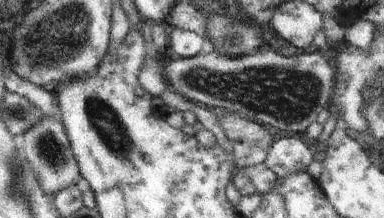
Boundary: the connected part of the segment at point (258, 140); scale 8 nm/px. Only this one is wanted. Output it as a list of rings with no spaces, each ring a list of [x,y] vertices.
[[[216,109],[215,112],[217,112],[218,122],[221,128],[223,128],[227,138],[233,142],[234,160],[237,160],[235,168],[242,168],[243,170],[246,167],[253,166],[262,161],[264,159],[263,153],[267,152],[270,144],[273,142],[269,132],[258,122],[253,122],[241,115],[219,109]]]

